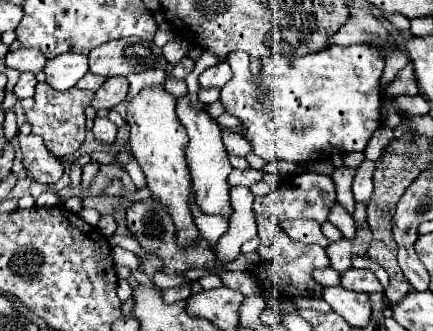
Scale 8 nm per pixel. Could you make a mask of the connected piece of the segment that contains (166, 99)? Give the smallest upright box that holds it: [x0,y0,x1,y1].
[126,85,200,245]

